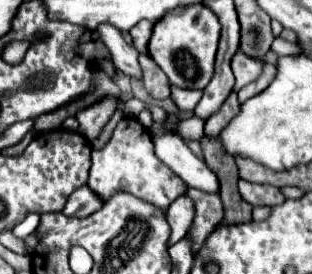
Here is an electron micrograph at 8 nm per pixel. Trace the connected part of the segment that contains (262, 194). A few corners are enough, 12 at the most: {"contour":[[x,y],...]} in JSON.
{"contour":[[239,180],[239,192],[251,206],[277,206],[285,200],[269,184]]}

